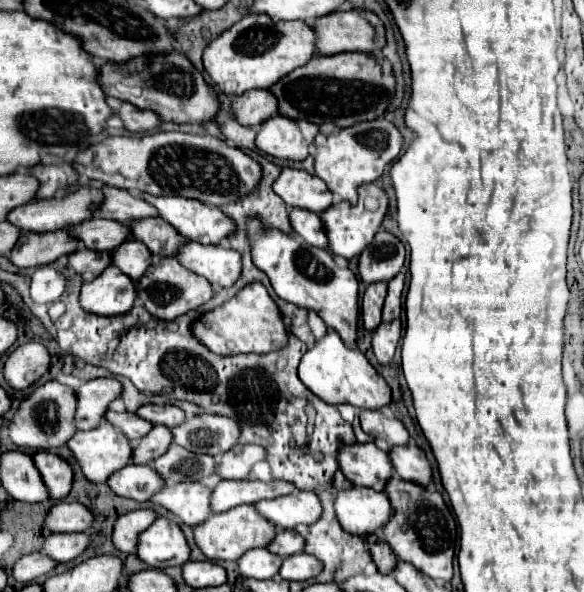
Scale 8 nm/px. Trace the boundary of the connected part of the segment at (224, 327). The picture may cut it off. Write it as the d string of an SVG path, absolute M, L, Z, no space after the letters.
M260 282L248 284L232 300L218 306L214 312L206 312L192 324L194 336L208 346L212 352L230 356L230 354L270 354L286 346L288 328L282 322L282 314L276 302L270 298L266 288Z

